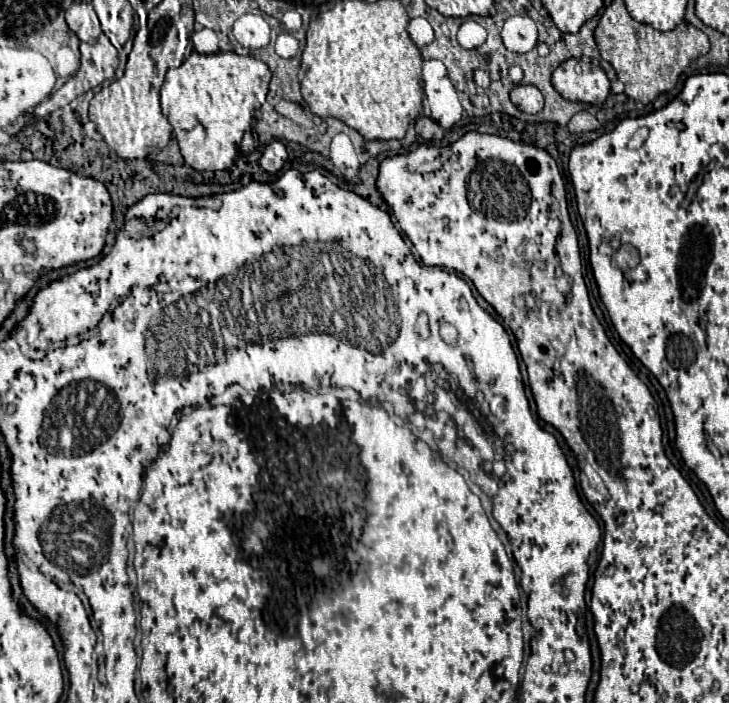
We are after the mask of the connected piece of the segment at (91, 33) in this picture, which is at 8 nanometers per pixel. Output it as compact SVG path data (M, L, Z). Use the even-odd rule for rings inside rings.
M74 3L66 11L66 23L84 43L96 43L102 33L100 21L90 3Z

